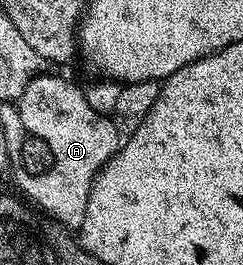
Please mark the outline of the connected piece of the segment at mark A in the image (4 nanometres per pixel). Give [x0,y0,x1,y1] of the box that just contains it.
[16,74,122,228]

